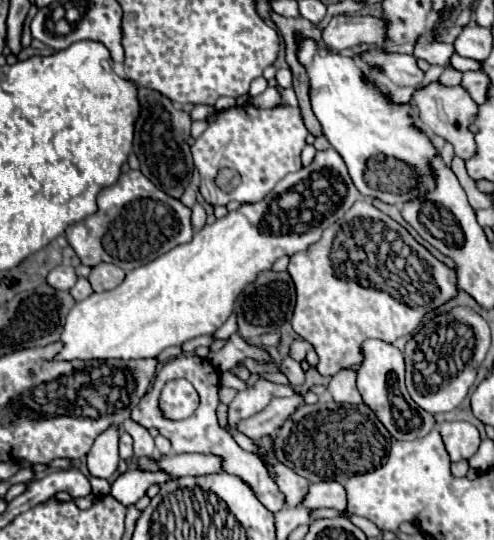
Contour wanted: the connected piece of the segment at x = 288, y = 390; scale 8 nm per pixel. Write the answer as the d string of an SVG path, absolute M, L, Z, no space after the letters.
M259 380L249 390L239 392L229 404L229 426L235 426L239 420L261 412L273 396L293 396L293 394L295 392L291 386L279 386L269 380Z

